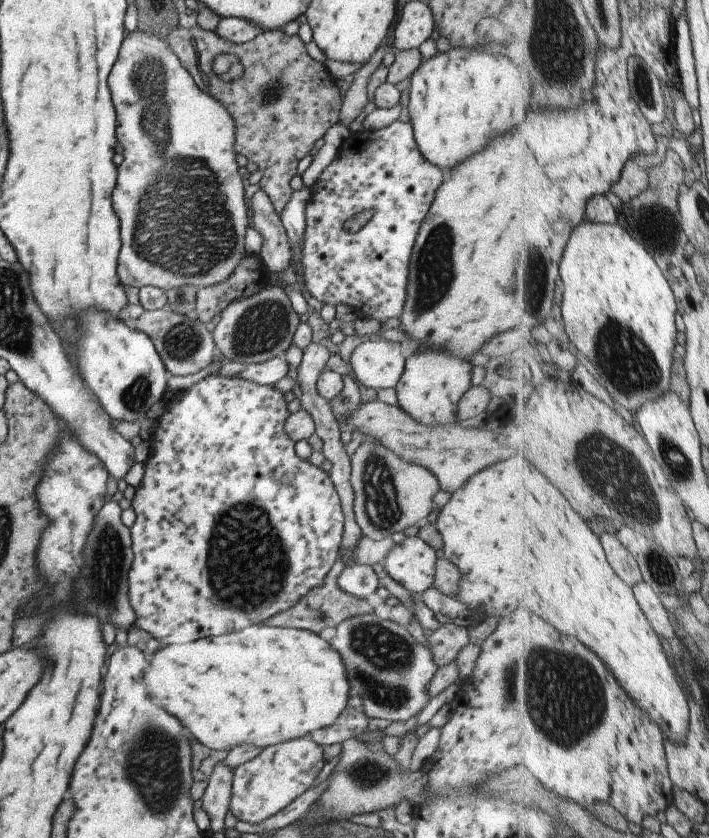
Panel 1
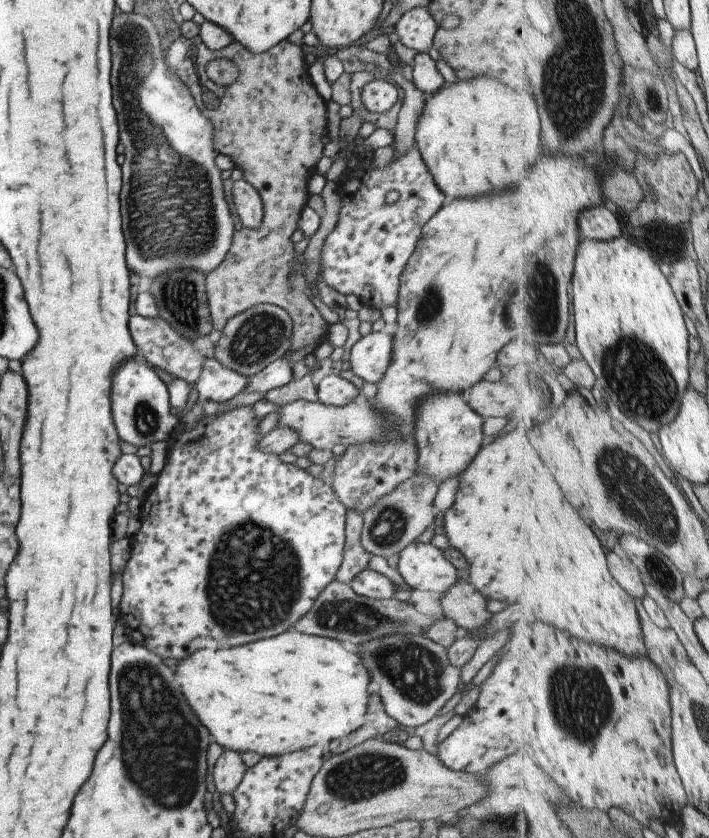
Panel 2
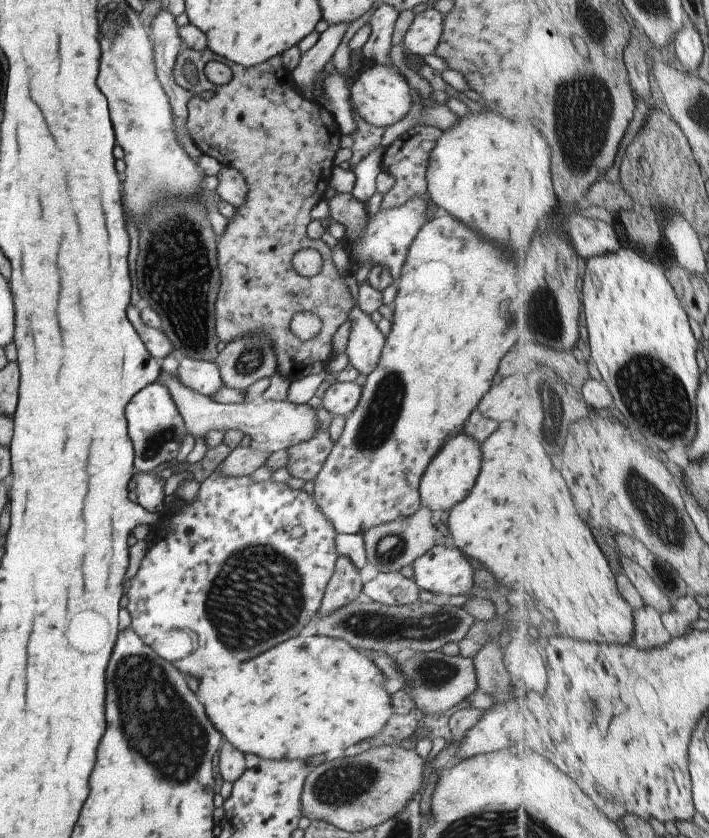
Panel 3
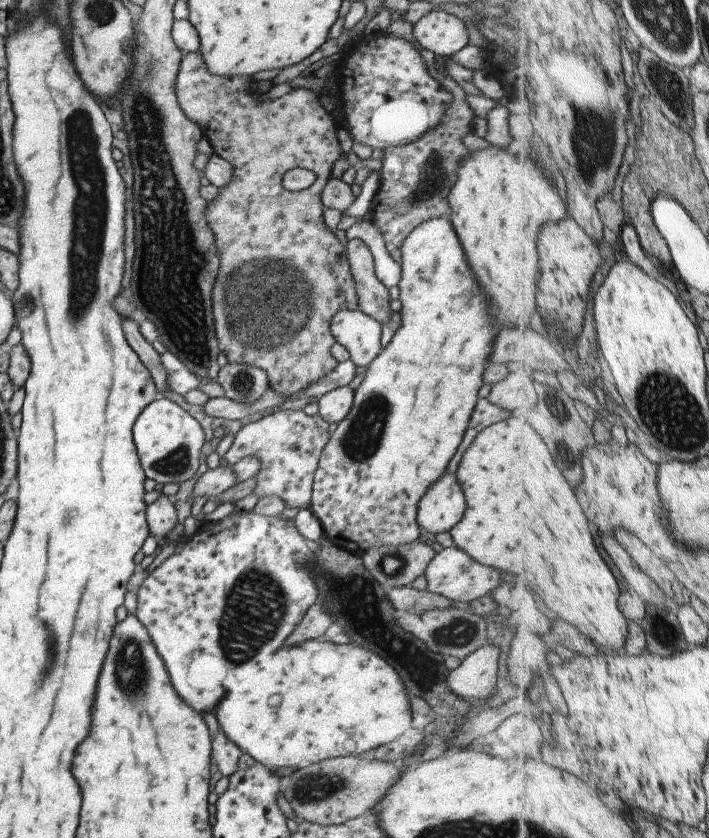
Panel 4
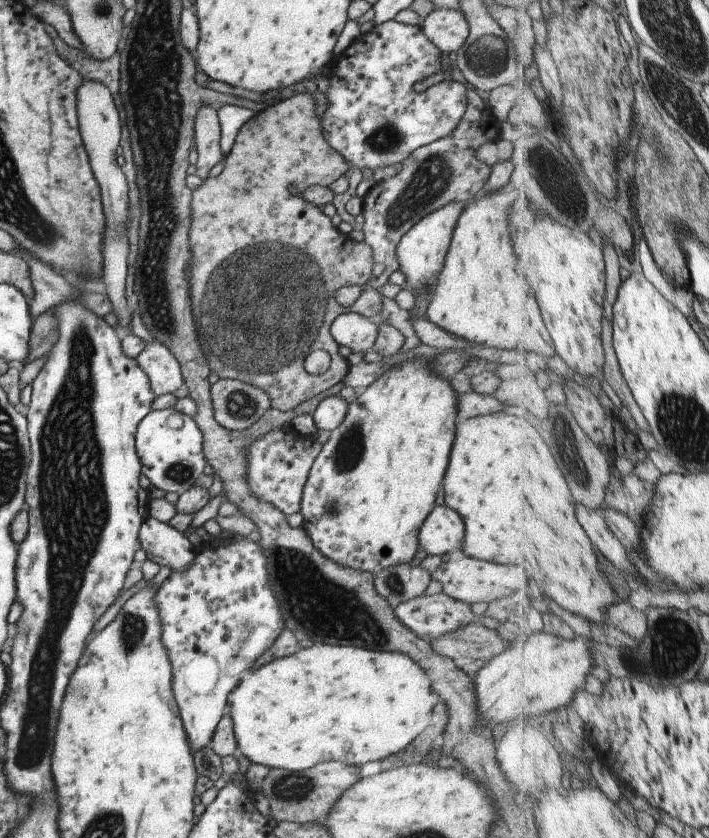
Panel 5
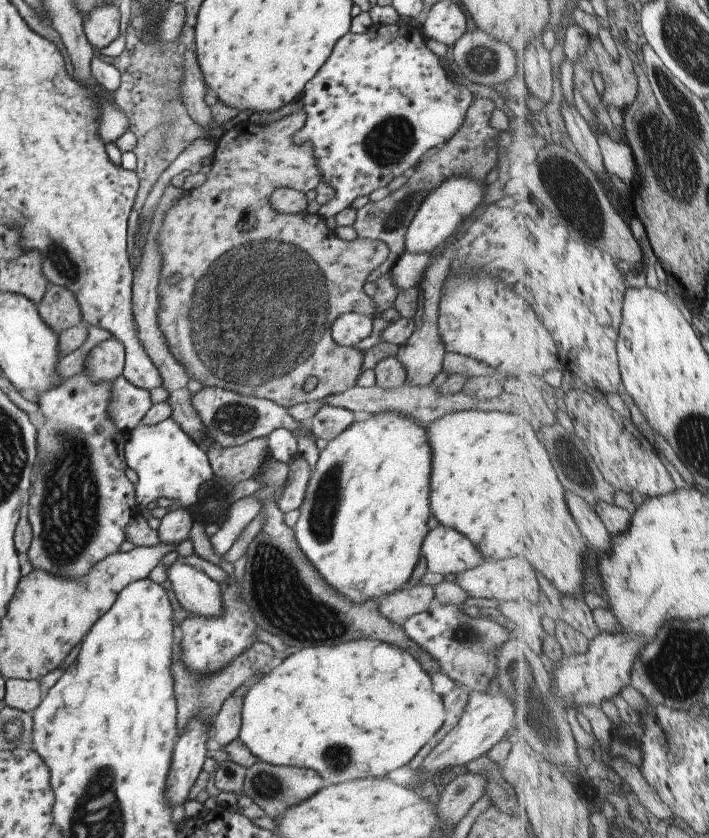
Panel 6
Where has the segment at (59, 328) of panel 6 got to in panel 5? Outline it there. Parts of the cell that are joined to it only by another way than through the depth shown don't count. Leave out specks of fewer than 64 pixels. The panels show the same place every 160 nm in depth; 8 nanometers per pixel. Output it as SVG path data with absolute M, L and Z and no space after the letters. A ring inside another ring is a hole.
M51 309L43 311L34 318L28 340L26 364L47 353L57 342L57 328L58 320L53 318Z

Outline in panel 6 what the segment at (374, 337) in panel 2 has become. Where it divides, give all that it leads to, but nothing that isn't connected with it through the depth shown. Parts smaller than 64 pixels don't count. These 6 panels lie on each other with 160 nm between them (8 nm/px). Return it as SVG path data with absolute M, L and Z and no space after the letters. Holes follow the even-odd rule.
M343 313L330 326L330 337L342 347L355 347L369 332L372 318L360 313Z

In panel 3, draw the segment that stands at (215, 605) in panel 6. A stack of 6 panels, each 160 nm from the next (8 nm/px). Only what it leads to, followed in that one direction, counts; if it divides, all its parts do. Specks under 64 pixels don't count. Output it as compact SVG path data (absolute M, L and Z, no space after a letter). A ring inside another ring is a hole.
M135 471L137 486L135 486L135 494L137 500L135 502L144 508L147 512L159 514L163 508L163 479L154 471L139 473Z

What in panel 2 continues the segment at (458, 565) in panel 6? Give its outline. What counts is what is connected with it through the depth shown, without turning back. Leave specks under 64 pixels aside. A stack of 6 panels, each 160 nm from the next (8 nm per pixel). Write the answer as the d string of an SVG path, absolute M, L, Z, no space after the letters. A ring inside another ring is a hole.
M460 394L426 395L418 401L414 411L416 471L429 477L435 484L462 475L486 441L481 433L483 418L469 408Z

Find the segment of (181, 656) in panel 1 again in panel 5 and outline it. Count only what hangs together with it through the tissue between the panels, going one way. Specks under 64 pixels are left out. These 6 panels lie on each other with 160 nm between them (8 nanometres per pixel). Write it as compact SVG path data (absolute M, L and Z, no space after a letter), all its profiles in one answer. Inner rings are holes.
M312 644L309 648L303 647L293 654L272 660L270 663L259 667L259 670L255 670L255 672L245 674L245 678L241 678L241 682L233 690L231 704L228 707L236 747L239 748L241 754L247 758L249 763L262 764L269 769L302 771L323 761L337 761L344 765L353 765L364 769L375 760L381 762L391 755L400 754L413 738L417 738L429 726L429 710L433 706L431 704L433 700L429 700L429 695L433 698L433 692L430 690L430 678L406 654L397 651L365 650L365 648L354 645L325 646L325 644Z

